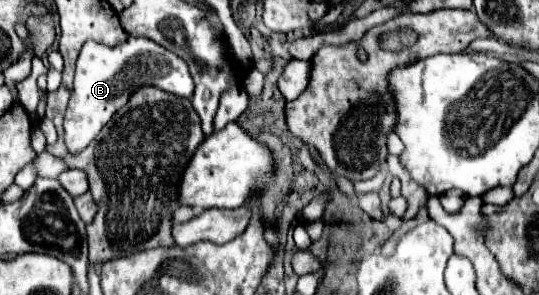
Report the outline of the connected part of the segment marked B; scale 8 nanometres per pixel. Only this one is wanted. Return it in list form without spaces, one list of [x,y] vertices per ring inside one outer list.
[[[130,36],[126,42],[114,48],[92,40],[86,42],[76,62],[74,90],[64,116],[64,138],[68,150],[78,154],[90,142],[94,142],[116,110],[122,108],[142,86],[154,86],[182,98],[190,98],[194,92],[194,82],[186,62],[182,62],[182,58],[178,58],[174,52],[158,46],[156,42],[150,42],[148,38]]]

